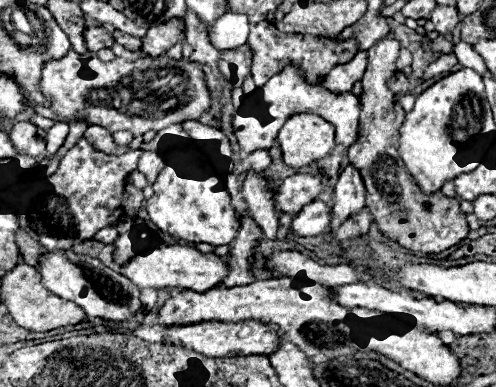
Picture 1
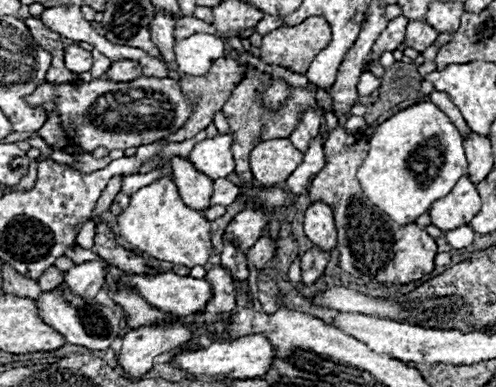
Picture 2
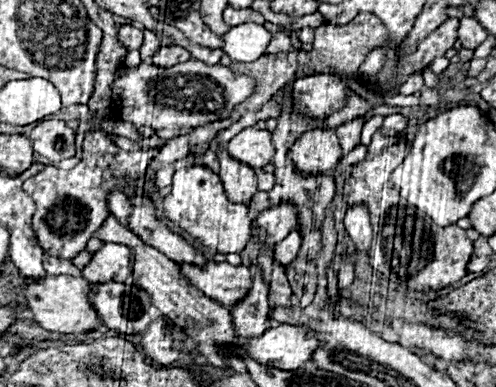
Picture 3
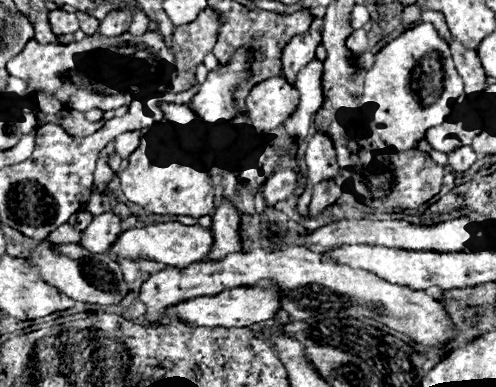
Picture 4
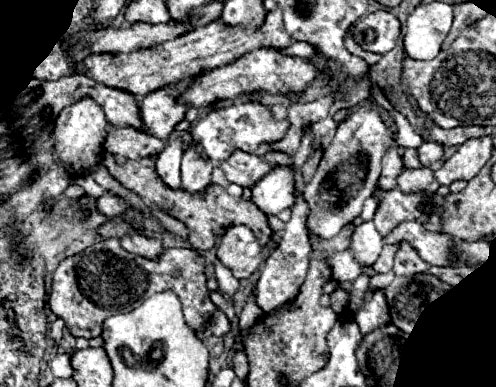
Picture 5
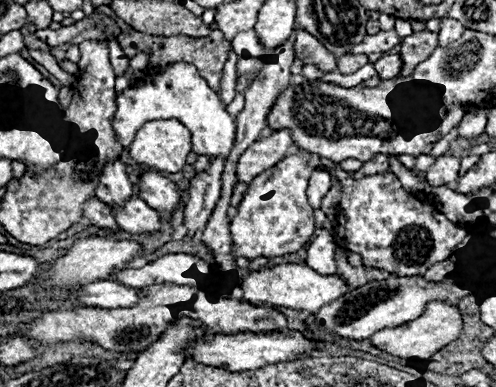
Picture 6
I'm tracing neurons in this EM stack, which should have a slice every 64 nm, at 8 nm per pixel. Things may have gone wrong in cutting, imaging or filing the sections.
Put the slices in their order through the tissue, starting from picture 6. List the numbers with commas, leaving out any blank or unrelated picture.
6, 1, 4, 2, 3, 5

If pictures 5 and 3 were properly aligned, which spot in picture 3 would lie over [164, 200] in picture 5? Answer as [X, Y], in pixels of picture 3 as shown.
[309, 238]

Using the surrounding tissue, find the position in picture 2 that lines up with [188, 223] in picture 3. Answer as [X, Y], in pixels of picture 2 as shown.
[149, 239]

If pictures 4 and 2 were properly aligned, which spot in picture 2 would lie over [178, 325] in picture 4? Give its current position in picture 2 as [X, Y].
[160, 372]

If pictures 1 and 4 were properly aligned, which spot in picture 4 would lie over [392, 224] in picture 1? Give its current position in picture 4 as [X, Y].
[366, 182]

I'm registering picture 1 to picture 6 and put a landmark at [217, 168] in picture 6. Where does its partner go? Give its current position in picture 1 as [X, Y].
[251, 157]

